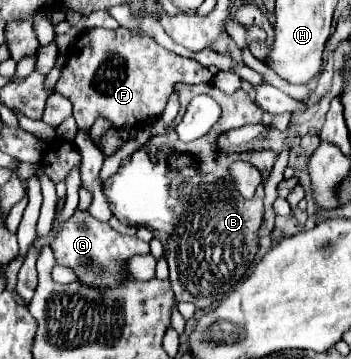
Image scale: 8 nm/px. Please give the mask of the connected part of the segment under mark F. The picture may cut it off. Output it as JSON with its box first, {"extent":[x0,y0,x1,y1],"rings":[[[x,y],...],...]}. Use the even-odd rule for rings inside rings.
{"extent":[56,27,210,129],"rings":[[[94,27],[84,31],[76,43],[68,49],[66,65],[62,67],[62,75],[56,83],[56,93],[64,95],[66,99],[72,101],[74,105],[74,119],[80,129],[90,129],[90,125],[102,115],[110,119],[114,125],[146,125],[152,117],[160,117],[168,97],[174,91],[174,85],[180,81],[190,81],[190,83],[210,83],[210,71],[202,67],[194,59],[184,59],[176,53],[166,51],[160,47],[152,37],[142,35],[142,33],[130,33],[128,29],[120,27],[116,31],[104,29],[104,27]]]}

